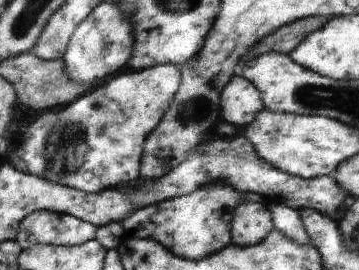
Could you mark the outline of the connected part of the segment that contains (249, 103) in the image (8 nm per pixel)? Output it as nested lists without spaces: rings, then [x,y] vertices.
[[[241,74],[232,77],[221,92],[221,110],[227,123],[239,128],[256,119],[256,113],[265,110],[263,94]]]

